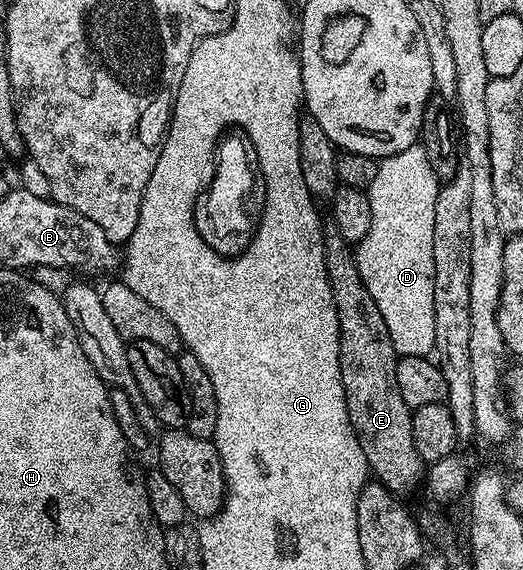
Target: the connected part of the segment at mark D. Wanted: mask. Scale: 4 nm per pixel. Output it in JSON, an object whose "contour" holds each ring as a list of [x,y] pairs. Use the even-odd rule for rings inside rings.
{"contour":[[[419,143],[411,144],[406,150],[385,156],[377,163],[374,182],[366,189],[370,202],[370,230],[366,238],[355,245],[354,255],[358,274],[362,274],[362,282],[366,290],[370,290],[370,298],[374,298],[374,306],[382,314],[382,322],[386,322],[386,330],[390,330],[390,342],[394,342],[397,357],[433,355],[434,342],[434,202],[438,202],[442,181],[430,168],[426,150]]]}

